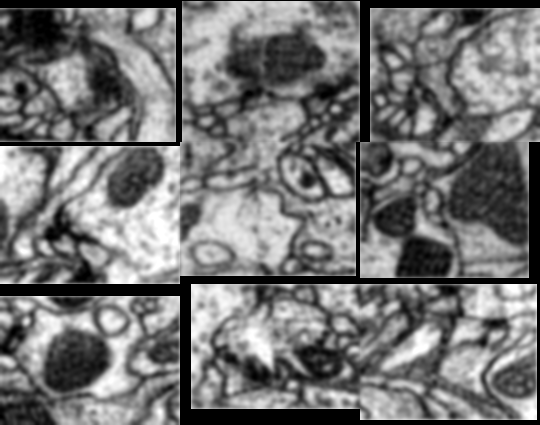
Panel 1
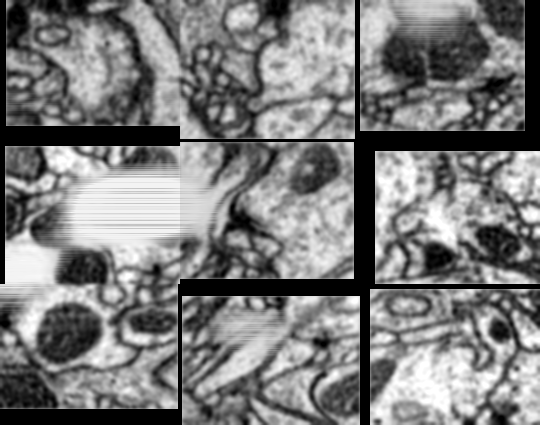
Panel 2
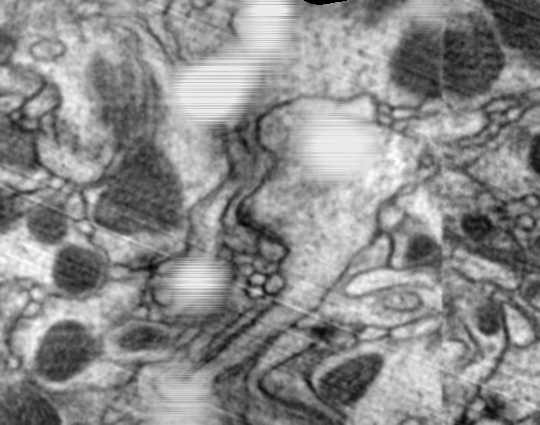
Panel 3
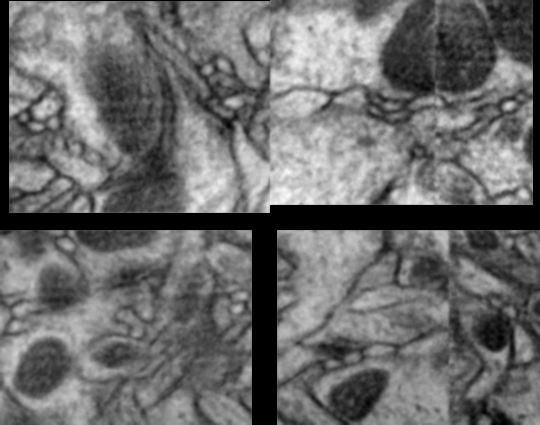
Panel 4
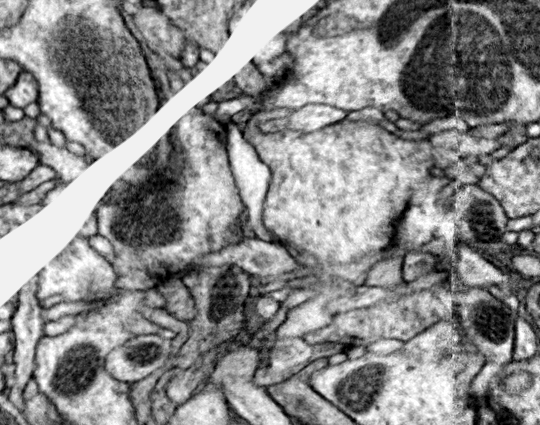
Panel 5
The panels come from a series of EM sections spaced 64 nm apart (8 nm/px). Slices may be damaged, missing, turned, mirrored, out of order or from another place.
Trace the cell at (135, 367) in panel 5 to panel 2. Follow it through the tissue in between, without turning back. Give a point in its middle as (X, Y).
(142, 326)

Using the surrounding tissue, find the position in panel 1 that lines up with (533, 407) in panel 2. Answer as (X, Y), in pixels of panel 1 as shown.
(340, 252)

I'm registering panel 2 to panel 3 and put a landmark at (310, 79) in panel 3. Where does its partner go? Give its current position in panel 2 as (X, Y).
(304, 76)

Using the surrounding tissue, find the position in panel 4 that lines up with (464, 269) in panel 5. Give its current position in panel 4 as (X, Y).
(462, 277)

